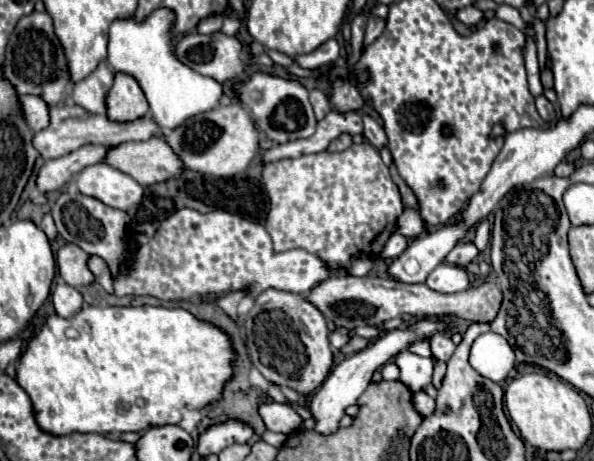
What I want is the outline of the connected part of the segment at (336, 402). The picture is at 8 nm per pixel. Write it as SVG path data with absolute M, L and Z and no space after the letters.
M424 318L424 320L418 320L416 324L412 324L408 330L392 330L392 332L386 332L382 338L376 338L374 342L370 342L364 350L356 352L354 356L346 358L344 362L340 362L332 372L330 376L324 380L324 384L314 392L312 396L312 402L310 402L310 412L312 412L312 418L316 420L314 424L314 430L320 432L320 436L330 436L332 432L338 432L340 428L340 420L342 416L346 414L346 408L356 404L356 400L360 398L360 394L368 388L370 384L370 378L374 374L374 370L378 370L380 366L384 366L388 360L392 360L398 352L406 350L414 340L420 340L420 338L432 338L438 330L444 330L448 328L442 320L432 320L432 318Z

